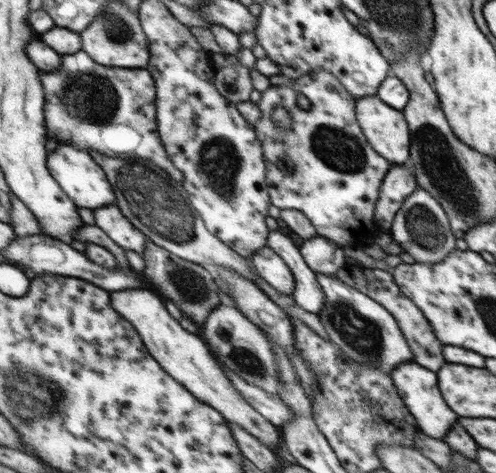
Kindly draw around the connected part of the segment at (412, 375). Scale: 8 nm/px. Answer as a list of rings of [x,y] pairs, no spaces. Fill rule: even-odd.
[[[414,361],[402,363],[394,368],[390,374],[393,385],[410,414],[416,419],[418,430],[432,438],[444,441],[445,436],[449,434],[453,424],[459,421],[460,417],[448,408],[448,403],[442,398],[438,390],[436,374],[428,368],[422,368]]]

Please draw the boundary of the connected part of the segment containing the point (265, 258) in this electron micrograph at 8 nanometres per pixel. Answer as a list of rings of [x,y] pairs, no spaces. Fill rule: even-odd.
[[[266,246],[258,250],[251,258],[257,273],[281,294],[292,295],[295,282],[290,267],[274,250]]]

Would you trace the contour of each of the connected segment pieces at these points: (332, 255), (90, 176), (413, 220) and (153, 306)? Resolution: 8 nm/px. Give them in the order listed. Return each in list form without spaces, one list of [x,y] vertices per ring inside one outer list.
[[[320,235],[306,240],[299,251],[316,274],[335,276],[336,271],[346,264],[342,247]]]
[[[58,145],[48,154],[49,171],[57,179],[58,184],[73,199],[74,204],[80,208],[89,208],[96,211],[109,204],[115,204],[117,193],[112,182],[104,174],[104,169],[91,157],[88,151],[82,151],[69,145]]]
[[[424,188],[415,190],[400,207],[396,213],[389,231],[393,242],[408,252],[415,262],[422,264],[434,264],[442,262],[454,249],[456,249],[456,237],[452,234],[447,215],[444,213],[441,204],[430,196]]]
[[[151,289],[112,291],[110,292],[110,304],[124,319],[134,325],[134,329],[140,335],[150,356],[162,369],[174,377],[174,380],[185,385],[198,400],[205,401],[206,404],[217,409],[227,421],[242,427],[270,450],[278,452],[283,444],[281,430],[266,420],[253,406],[250,406],[245,398],[242,398],[224,370],[214,360],[214,354],[207,343],[200,336],[182,328],[168,314],[164,302],[156,294],[152,294]]]

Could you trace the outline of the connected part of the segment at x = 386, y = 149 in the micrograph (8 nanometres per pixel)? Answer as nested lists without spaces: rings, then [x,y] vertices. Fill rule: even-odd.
[[[377,95],[356,99],[356,118],[372,149],[391,164],[408,164],[410,161],[410,131],[401,111],[382,103]]]

